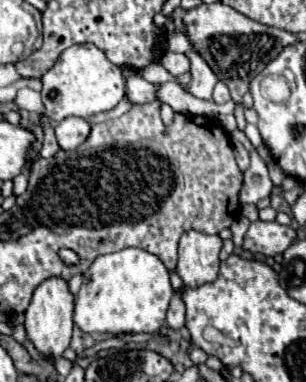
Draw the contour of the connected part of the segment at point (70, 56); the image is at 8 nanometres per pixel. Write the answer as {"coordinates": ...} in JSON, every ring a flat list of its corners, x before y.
{"coordinates":[[74,44,66,48,52,70,42,78,42,100,46,106,46,116,52,122,60,122,68,116,88,118,100,112,110,112,124,98,126,76,122,68,112,64,106,54,94,44]]}

